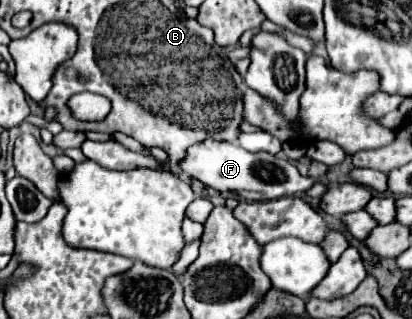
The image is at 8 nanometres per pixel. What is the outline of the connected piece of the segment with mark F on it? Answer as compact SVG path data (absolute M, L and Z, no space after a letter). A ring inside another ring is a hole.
M204 140L188 148L188 156L182 160L182 170L192 178L198 178L206 186L212 186L220 192L234 192L244 200L278 200L284 196L292 196L296 192L308 190L316 180L304 178L298 168L286 158L272 156L268 152L248 152L238 144Z

